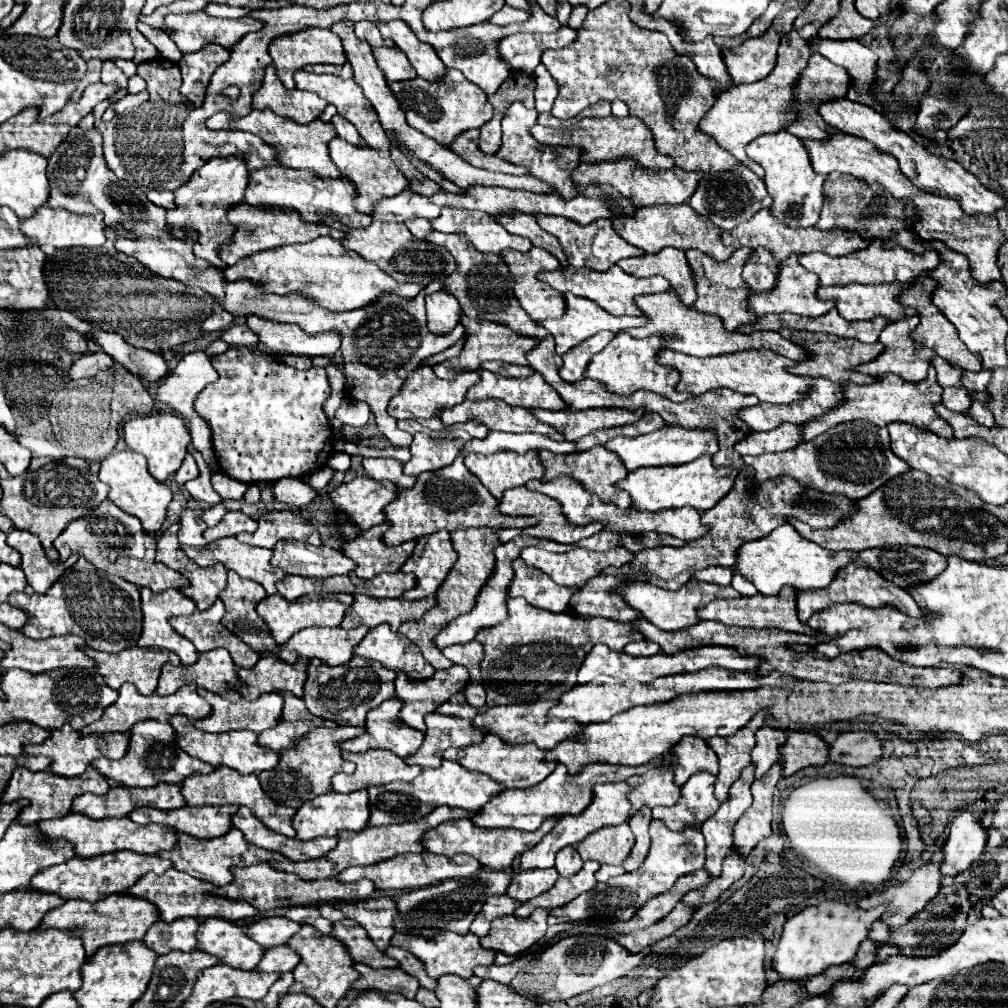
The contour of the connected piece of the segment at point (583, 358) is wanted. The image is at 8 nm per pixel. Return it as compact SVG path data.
M597 333L593 337L589 337L587 341L579 343L575 349L569 349L565 355L563 355L563 367L559 369L559 377L563 381L569 381L569 383L575 383L583 377L583 371L587 367L587 363L591 361L591 357L595 353L599 353L611 339L615 337L615 333Z

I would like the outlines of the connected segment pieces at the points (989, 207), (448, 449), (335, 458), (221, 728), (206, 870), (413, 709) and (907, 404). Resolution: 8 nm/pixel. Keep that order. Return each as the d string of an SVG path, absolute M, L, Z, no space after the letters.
M839 99L839 101L827 101L827 103L819 103L817 111L821 113L823 121L827 121L827 125L831 125L833 129L865 139L869 143L875 145L875 149L879 149L881 153L891 153L897 161L901 171L923 191L927 193L935 193L935 195L943 195L943 197L951 197L955 201L959 201L959 205L963 205L963 211L967 215L973 213L985 213L985 215L993 215L999 207L1005 205L1005 199L989 189L983 189L983 185L979 183L979 179L975 175L971 175L969 171L965 171L957 161L949 161L949 159L939 159L931 153L927 153L921 145L917 145L907 133L897 131L889 121L885 121L877 111L873 111L867 105L857 105L849 99Z
M461 431L461 439L435 439L427 433L415 433L409 447L413 457L405 463L405 473L419 475L423 471L437 471L451 465L467 441L469 435L465 431Z
M335 451L329 459L327 459L327 467L333 471L347 471L351 465L351 457L347 453L339 453Z
M199 689L199 695L211 705L211 715L207 715L205 719L199 719L195 721L195 727L201 729L201 731L211 731L211 733L225 733L225 731L237 731L237 729L249 729L249 731L255 731L255 733L261 733L265 729L271 729L277 725L279 717L281 717L281 707L283 707L283 697L279 693L263 693L259 695L257 699L253 701L247 701L247 699L239 699L235 703L211 693L211 691L205 691L205 689Z
M231 829L223 837L215 837L215 839L197 839L197 837L181 832L175 833L175 835L177 835L178 840L173 849L158 853L158 855L170 860L174 869L185 871L191 877L209 881L217 887L223 887L233 879L231 873L229 873L231 867L249 867L249 865L257 865L259 861L279 861L279 859L283 861L285 859L279 853L271 853L267 849L261 849L257 845L247 843L243 839L243 833L239 833L237 829Z
M453 665L445 671L437 671L427 681L411 681L405 673L399 673L395 681L395 697L399 697L399 701L403 703L399 719L413 729L423 731L423 717L427 713L433 713L437 705L447 701L453 693L463 691L465 683L469 681L469 671L459 665Z
M929 369L929 377L925 381L919 383L909 383L905 379L901 379L899 375L885 375L881 379L875 379L875 383L871 385L841 385L843 389L843 399L835 409L829 409L827 413L823 413L817 419L811 419L807 423L803 423L803 441L811 441L817 435L825 433L827 429L839 425L839 423L847 423L847 421L871 421L877 427L887 427L893 421L899 423L909 423L915 425L919 429L927 429L939 437L951 437L951 429L945 421L941 421L937 417L937 413L933 411L933 405L941 401L941 387L935 379L935 369Z

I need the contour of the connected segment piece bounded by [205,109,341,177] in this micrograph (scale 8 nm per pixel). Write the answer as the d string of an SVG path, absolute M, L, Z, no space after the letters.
M253 109L249 115L243 115L243 117L231 117L229 113L225 111L219 111L215 115L211 115L205 125L213 131L219 131L219 129L243 129L243 131L249 131L257 137L261 137L267 145L271 145L277 153L279 153L279 163L283 167L291 167L291 169L309 169L313 171L317 177L341 177L335 163L329 159L329 153L327 153L327 143L335 137L335 129L331 127L331 123L323 123L321 119L315 119L311 123L295 123L287 117L279 117L275 115L273 111L257 111Z

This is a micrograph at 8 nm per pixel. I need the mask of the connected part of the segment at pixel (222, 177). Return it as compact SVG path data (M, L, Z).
M231 155L231 157L213 157L197 169L187 183L183 183L179 189L173 191L175 195L175 209L167 211L167 229L173 237L189 237L187 229L197 233L197 239L193 243L193 253L199 259L211 261L213 265L225 267L219 257L215 247L219 247L223 241L231 241L231 225L227 221L227 209L233 205L239 205L243 201L243 191L247 187L247 165L241 155Z

